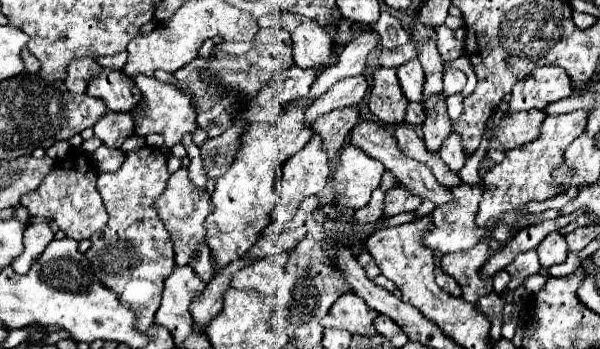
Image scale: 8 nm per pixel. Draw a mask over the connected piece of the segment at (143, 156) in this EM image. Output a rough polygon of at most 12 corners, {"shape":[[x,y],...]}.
{"shape":[[157,147],[125,155],[97,189],[109,213],[85,253],[149,329],[175,267],[153,201]]}

